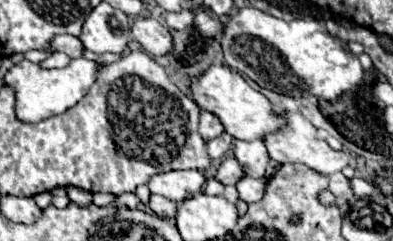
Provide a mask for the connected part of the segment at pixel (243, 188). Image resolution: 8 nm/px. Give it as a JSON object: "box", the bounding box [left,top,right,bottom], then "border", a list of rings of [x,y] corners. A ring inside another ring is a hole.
{"box":[236,177,266,203],"border":[[[242,177],[242,181],[238,181],[236,189],[238,189],[238,195],[240,195],[242,201],[254,203],[254,201],[260,201],[260,199],[264,197],[264,191],[266,191],[266,179]]]}

